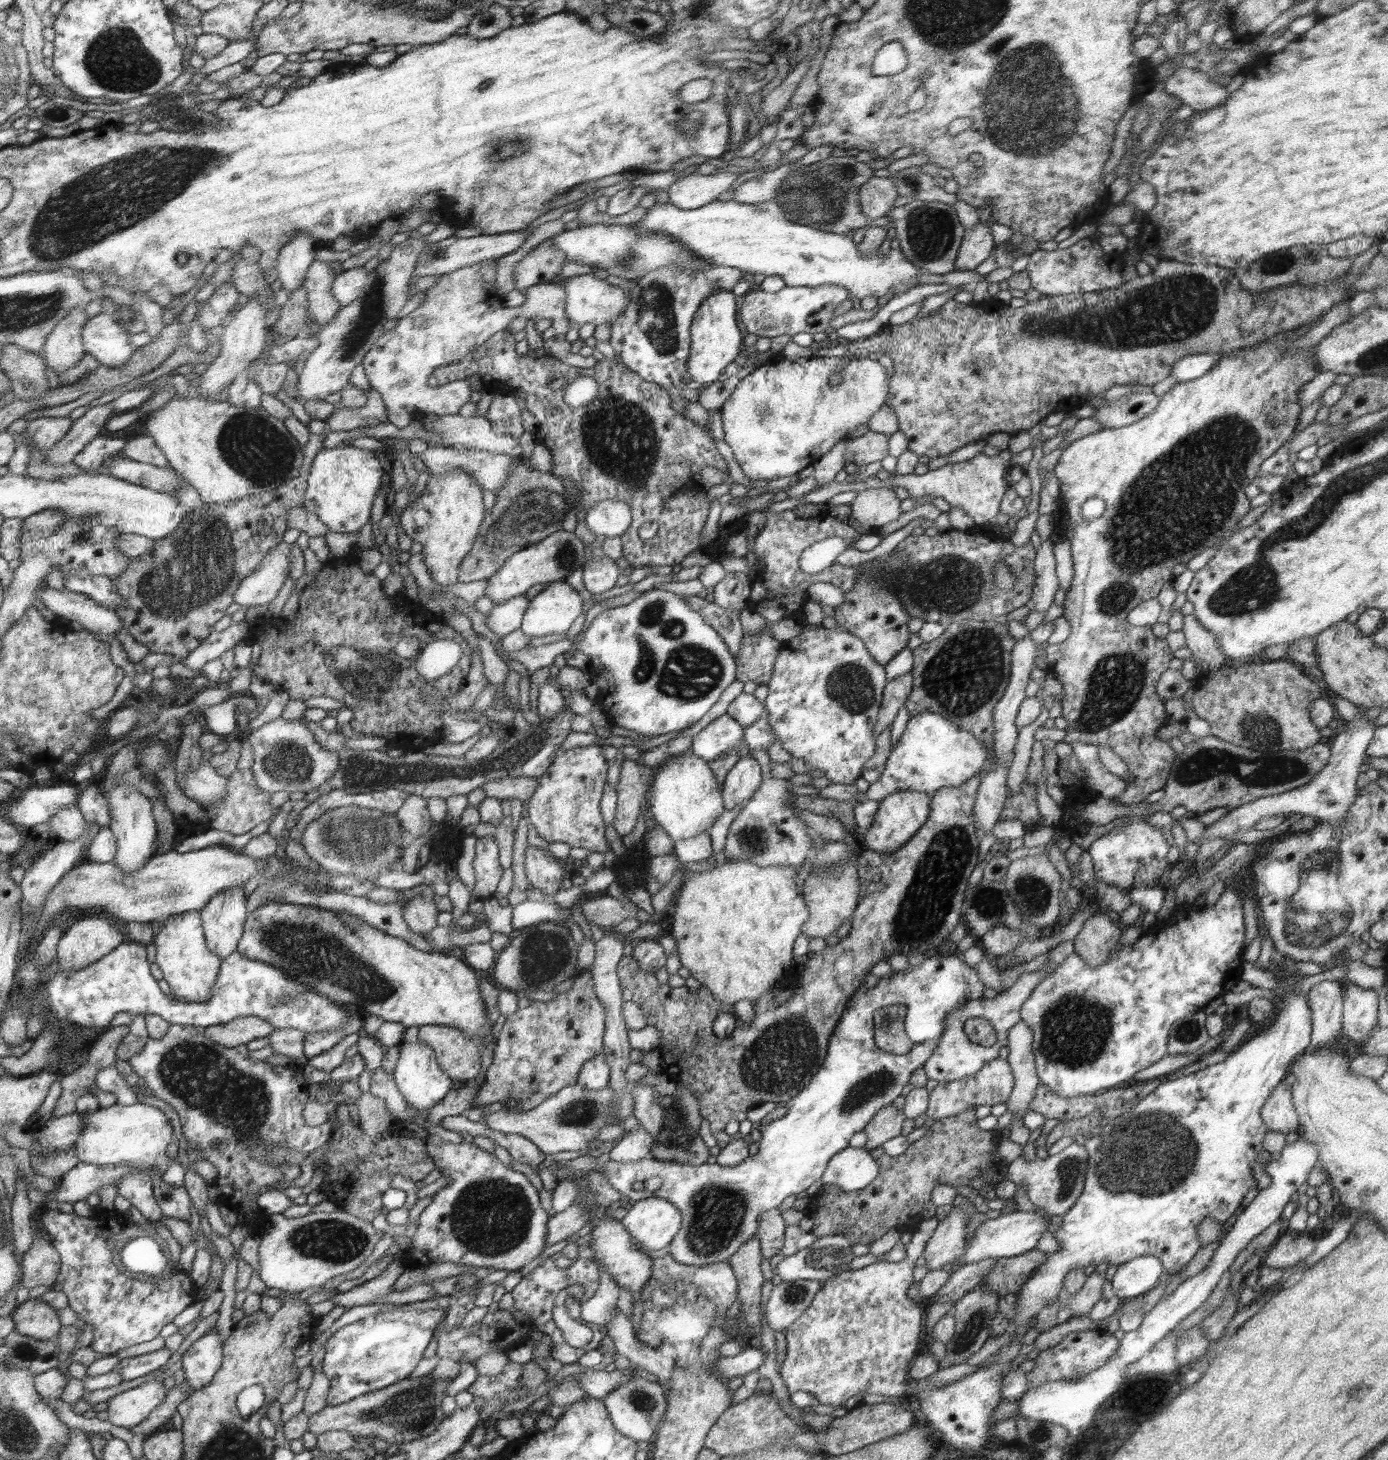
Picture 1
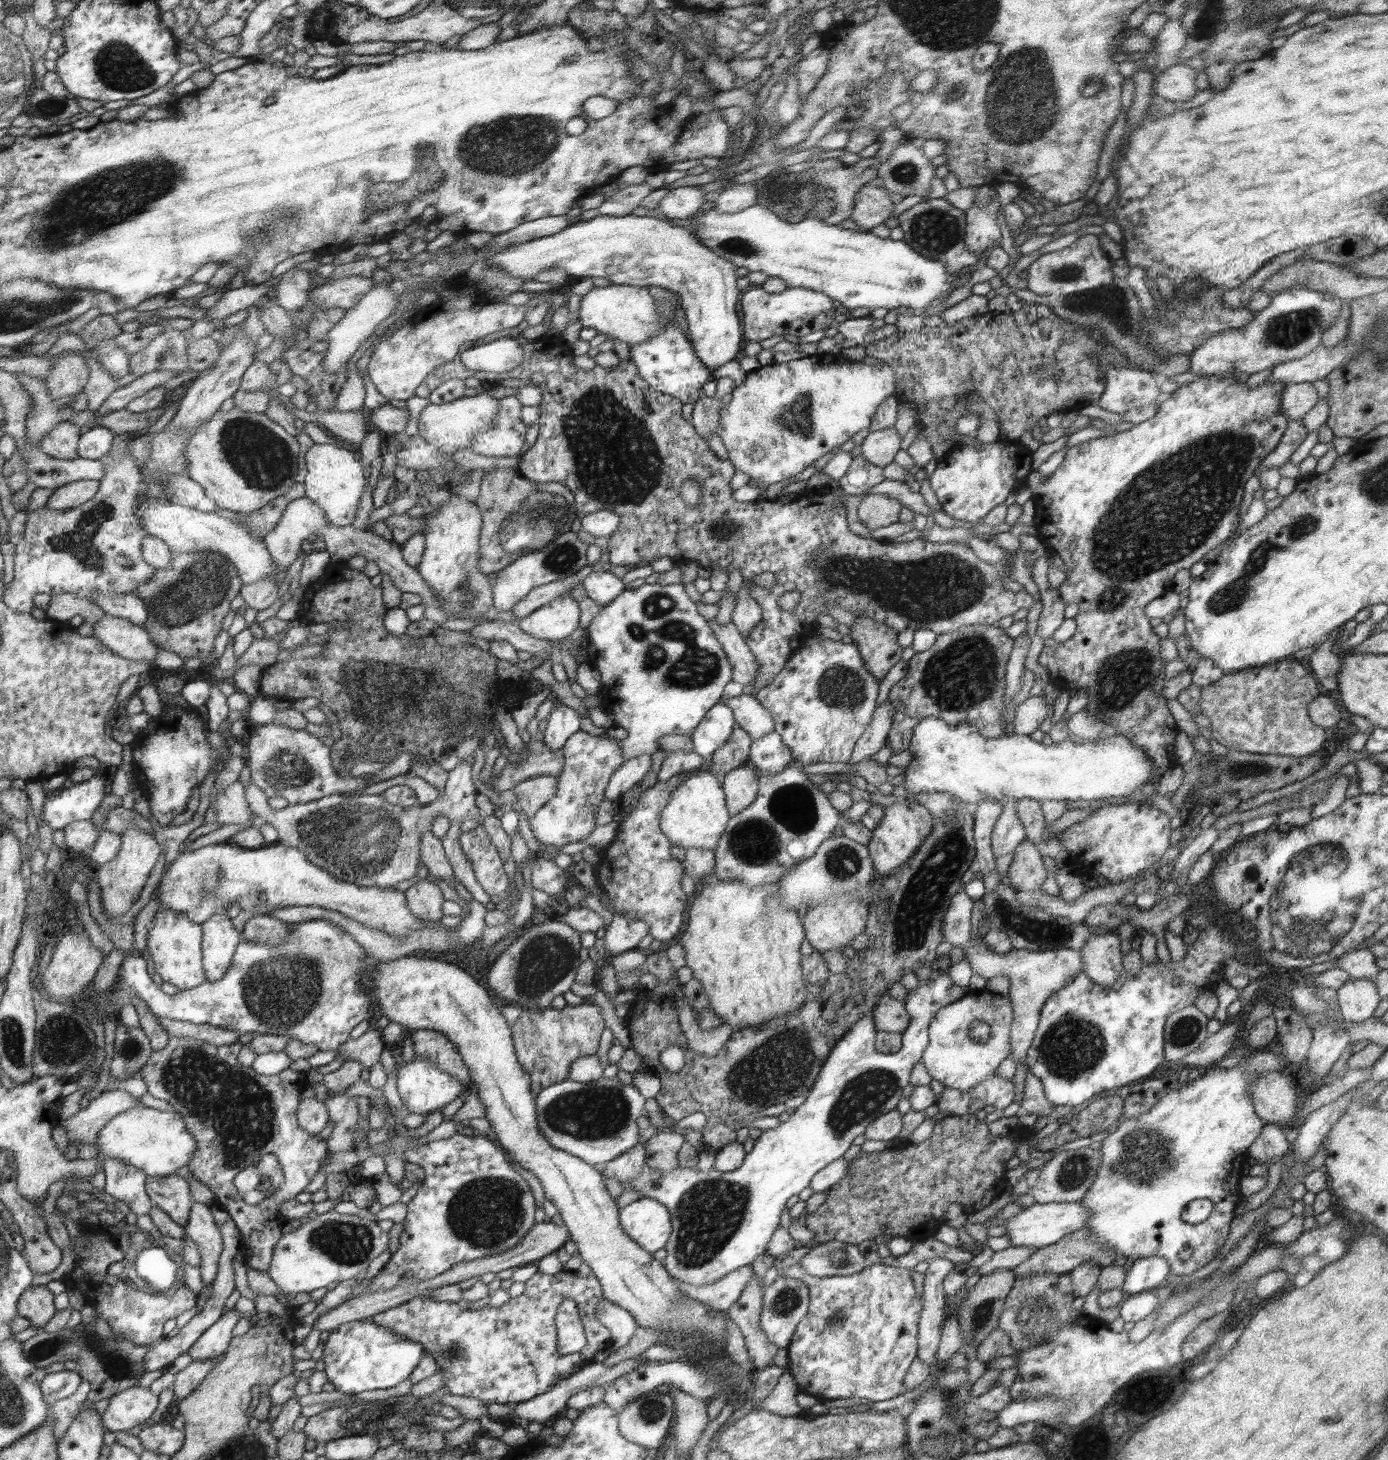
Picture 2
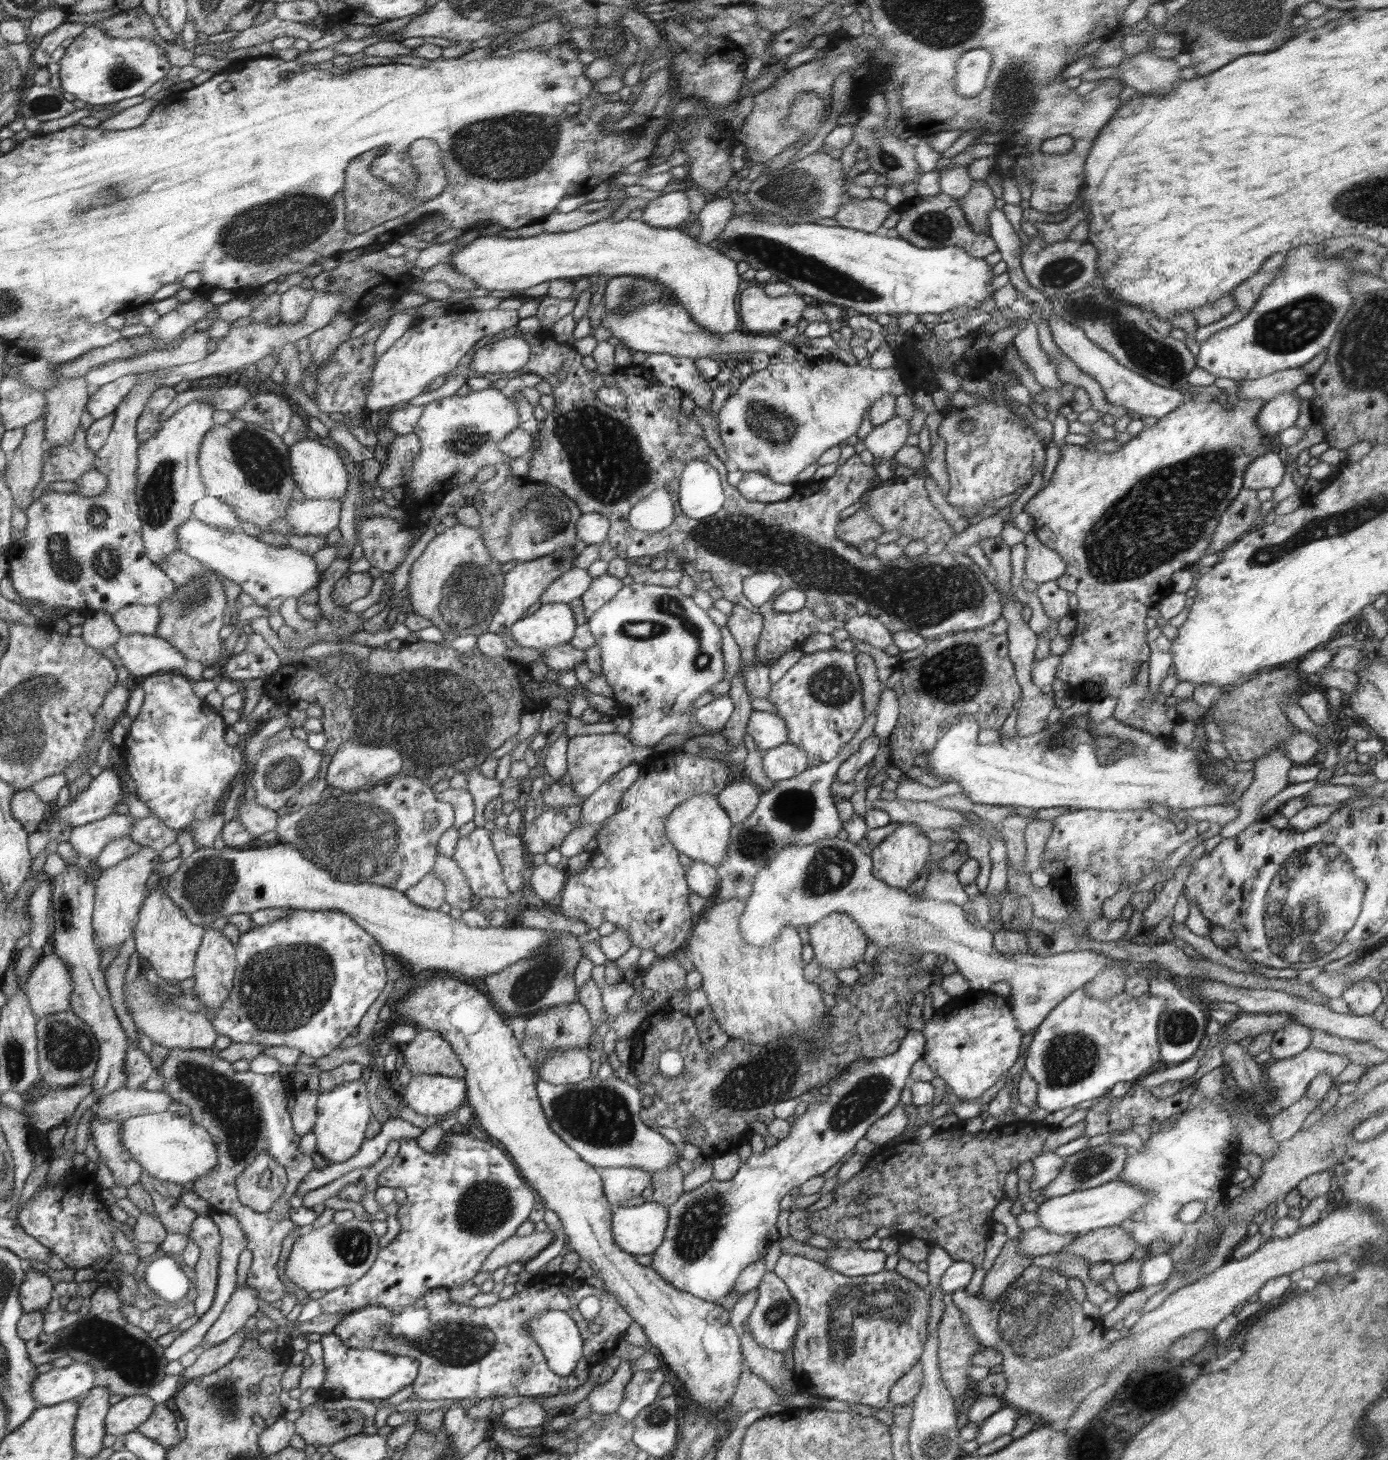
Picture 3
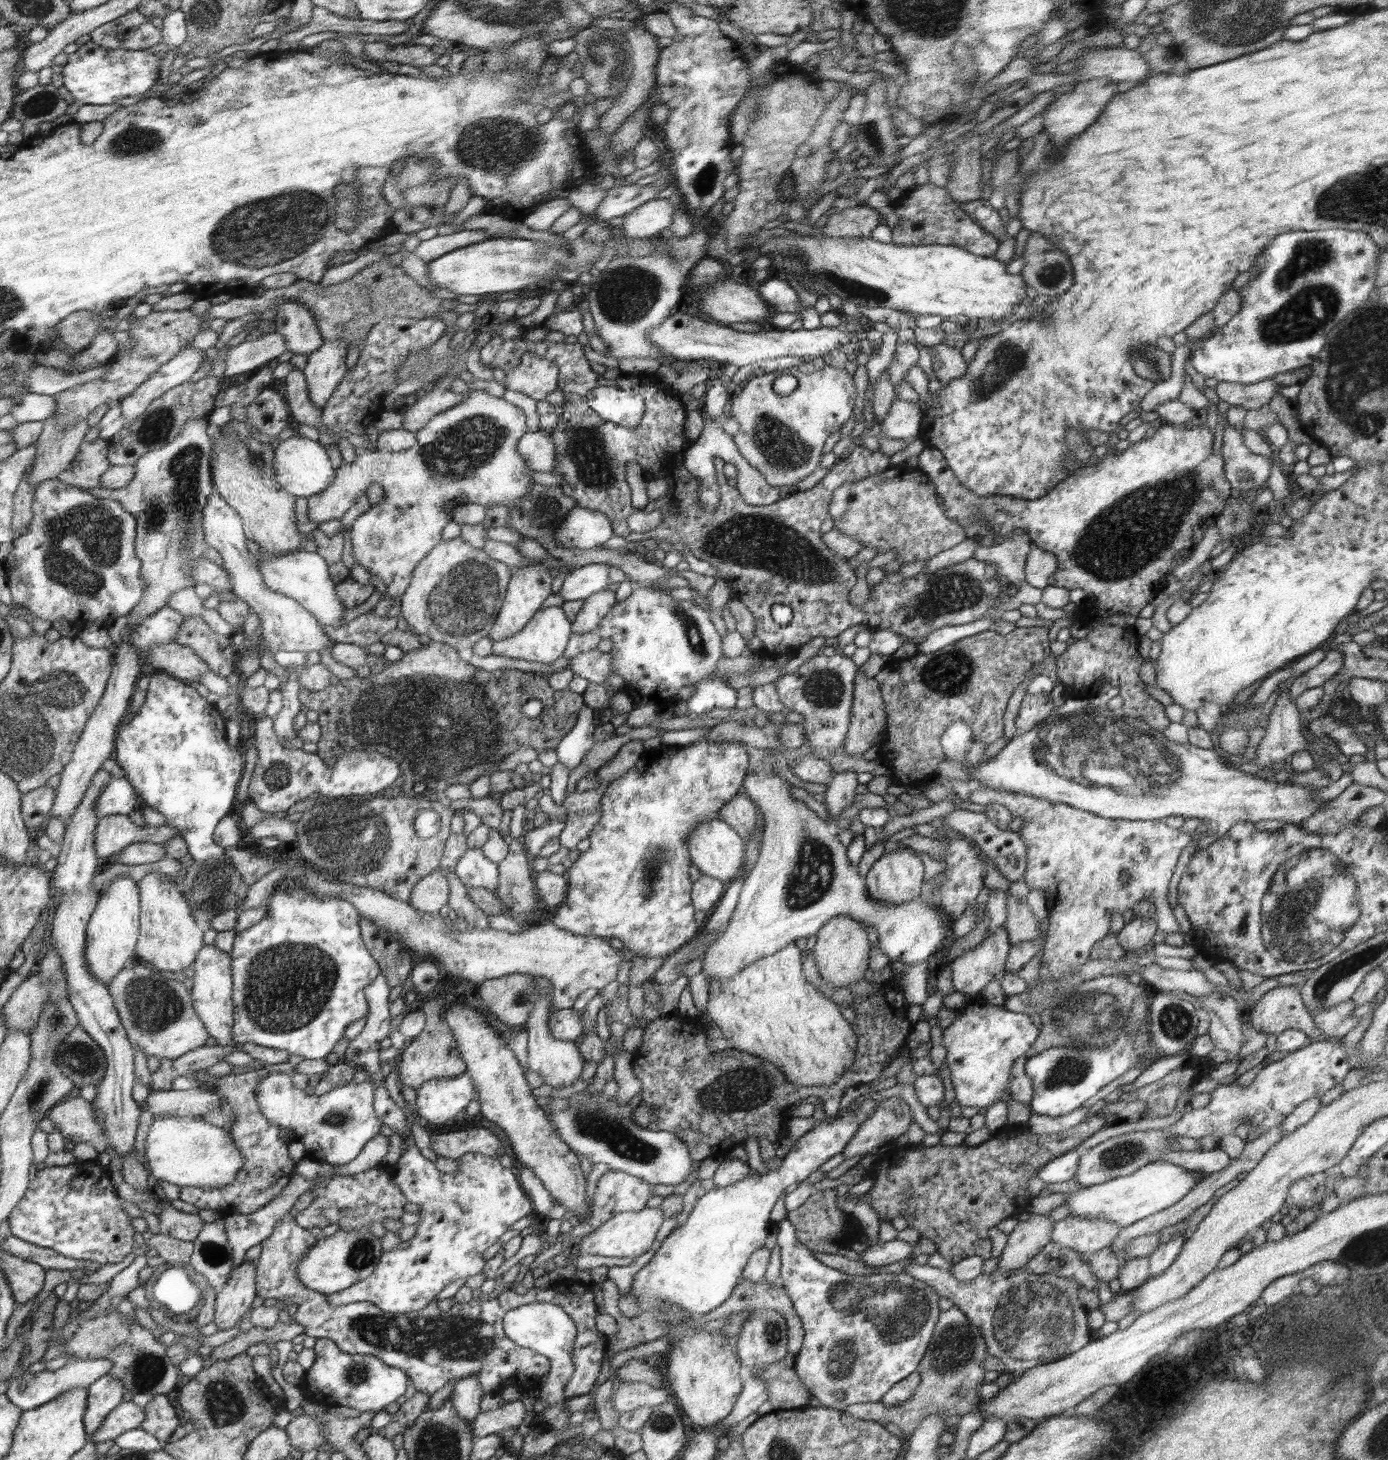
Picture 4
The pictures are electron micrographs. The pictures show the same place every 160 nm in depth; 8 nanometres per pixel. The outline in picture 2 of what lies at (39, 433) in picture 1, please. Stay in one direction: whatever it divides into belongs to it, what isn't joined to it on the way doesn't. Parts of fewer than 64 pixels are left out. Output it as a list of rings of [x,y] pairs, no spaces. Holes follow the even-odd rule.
[[[70,422],[58,423],[38,444],[50,458],[74,460],[79,457],[78,443],[83,428]]]

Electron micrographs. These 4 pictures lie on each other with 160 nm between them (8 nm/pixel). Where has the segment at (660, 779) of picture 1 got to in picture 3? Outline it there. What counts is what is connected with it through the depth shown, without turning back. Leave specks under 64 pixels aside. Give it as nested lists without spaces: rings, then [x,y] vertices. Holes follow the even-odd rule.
[[[705,792],[677,806],[666,821],[665,828],[678,852],[717,869],[727,859],[732,825],[733,821],[729,813],[721,807],[717,795]]]

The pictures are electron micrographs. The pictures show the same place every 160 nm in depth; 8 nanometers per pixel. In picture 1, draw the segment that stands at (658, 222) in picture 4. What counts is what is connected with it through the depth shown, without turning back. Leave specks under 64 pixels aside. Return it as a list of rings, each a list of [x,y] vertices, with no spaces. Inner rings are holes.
[[[730,172],[715,173],[709,176],[693,173],[685,178],[678,178],[664,191],[670,197],[669,202],[680,209],[702,208],[728,191],[737,177],[737,174]]]

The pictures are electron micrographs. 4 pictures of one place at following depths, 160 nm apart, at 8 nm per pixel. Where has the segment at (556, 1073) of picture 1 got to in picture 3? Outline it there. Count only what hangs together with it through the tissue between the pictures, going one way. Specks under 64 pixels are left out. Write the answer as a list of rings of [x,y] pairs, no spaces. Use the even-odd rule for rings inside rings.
[[[578,1001],[558,1005],[526,1019],[525,1037],[521,1047],[524,1049],[526,1056],[534,1061],[535,1067],[541,1067],[541,1060],[545,1059],[545,1054],[550,1051],[588,1047],[594,1030],[596,1030],[596,1025],[593,1024],[589,1009],[585,1005]]]

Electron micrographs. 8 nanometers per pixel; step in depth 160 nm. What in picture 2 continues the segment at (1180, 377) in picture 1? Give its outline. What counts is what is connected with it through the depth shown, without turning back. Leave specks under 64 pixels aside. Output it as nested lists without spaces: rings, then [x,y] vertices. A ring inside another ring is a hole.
[[[1304,285],[1277,292],[1252,322],[1239,329],[1214,333],[1195,348],[1191,352],[1189,371],[1206,376],[1234,373],[1247,377],[1304,358],[1323,344],[1323,332],[1333,326],[1344,303],[1338,297],[1324,298],[1320,291],[1310,290]]]

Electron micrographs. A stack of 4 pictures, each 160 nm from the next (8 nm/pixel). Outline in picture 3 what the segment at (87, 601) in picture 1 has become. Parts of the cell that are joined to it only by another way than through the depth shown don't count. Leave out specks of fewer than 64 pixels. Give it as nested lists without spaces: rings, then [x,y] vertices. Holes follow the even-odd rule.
[[[121,635],[114,650],[134,681],[157,673],[185,673],[187,659],[157,635]]]

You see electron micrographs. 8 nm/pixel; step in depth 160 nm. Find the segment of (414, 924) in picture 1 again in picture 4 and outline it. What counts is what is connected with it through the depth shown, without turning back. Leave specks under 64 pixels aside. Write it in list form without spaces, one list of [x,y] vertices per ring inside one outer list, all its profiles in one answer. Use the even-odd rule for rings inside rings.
[[[438,868],[421,879],[413,889],[410,905],[422,912],[438,913],[440,908],[449,902],[448,896],[452,895],[452,888],[448,888],[446,877],[444,870]]]

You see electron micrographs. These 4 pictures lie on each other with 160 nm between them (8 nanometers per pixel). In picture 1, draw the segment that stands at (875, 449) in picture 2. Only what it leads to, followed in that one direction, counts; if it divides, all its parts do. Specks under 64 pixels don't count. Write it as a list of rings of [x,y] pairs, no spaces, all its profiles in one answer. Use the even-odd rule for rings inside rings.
[[[869,430],[862,436],[851,439],[844,456],[846,463],[864,468],[867,464],[872,464],[872,462],[880,462],[888,454],[889,437]]]

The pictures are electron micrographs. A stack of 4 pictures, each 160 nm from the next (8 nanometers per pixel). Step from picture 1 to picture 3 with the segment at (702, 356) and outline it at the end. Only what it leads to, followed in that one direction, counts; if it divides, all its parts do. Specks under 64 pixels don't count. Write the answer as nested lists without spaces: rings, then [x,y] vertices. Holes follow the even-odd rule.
[[[612,218],[584,226],[572,232],[546,232],[527,238],[506,238],[499,235],[479,236],[453,257],[449,267],[456,273],[472,279],[478,289],[484,290],[526,290],[544,282],[578,278],[595,279],[600,275],[640,276],[648,278],[676,296],[693,319],[707,331],[721,335],[738,330],[741,317],[736,314],[736,298],[740,292],[740,276],[736,270],[736,261],[727,257],[718,249],[702,244],[688,229],[654,228],[639,220],[613,222]]]

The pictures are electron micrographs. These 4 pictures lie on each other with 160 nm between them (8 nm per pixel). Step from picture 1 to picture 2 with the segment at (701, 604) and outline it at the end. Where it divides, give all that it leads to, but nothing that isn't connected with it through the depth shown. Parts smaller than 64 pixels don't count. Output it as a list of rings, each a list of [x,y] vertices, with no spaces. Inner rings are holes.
[[[716,620],[710,621],[710,624],[718,641],[724,646],[729,661],[732,662],[733,681],[743,687],[754,686],[756,675],[758,675],[758,662],[736,625],[732,622],[728,625],[718,625]]]

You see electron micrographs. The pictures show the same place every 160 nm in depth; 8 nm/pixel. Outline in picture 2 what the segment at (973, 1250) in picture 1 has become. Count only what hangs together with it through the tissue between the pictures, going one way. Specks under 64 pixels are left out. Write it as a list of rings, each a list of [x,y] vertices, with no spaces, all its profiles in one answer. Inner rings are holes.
[[[1082,1201],[1046,1204],[1036,1203],[1022,1209],[1018,1215],[1006,1220],[1004,1236],[1011,1241],[1011,1246],[1036,1247],[1039,1249],[1050,1246],[1051,1244],[1056,1244],[1056,1242],[1064,1238],[1064,1236],[1084,1229],[1084,1225],[1088,1223],[1088,1216],[1091,1216],[1091,1214],[1083,1205]]]

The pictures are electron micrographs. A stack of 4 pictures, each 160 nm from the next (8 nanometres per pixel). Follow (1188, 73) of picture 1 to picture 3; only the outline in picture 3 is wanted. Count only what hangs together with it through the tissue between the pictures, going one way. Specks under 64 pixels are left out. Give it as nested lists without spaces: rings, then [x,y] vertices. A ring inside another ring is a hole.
[[[1142,51],[1127,55],[1116,66],[1120,79],[1125,86],[1137,90],[1138,94],[1166,94],[1180,81],[1179,72],[1182,67],[1173,59],[1159,57],[1152,52]]]

